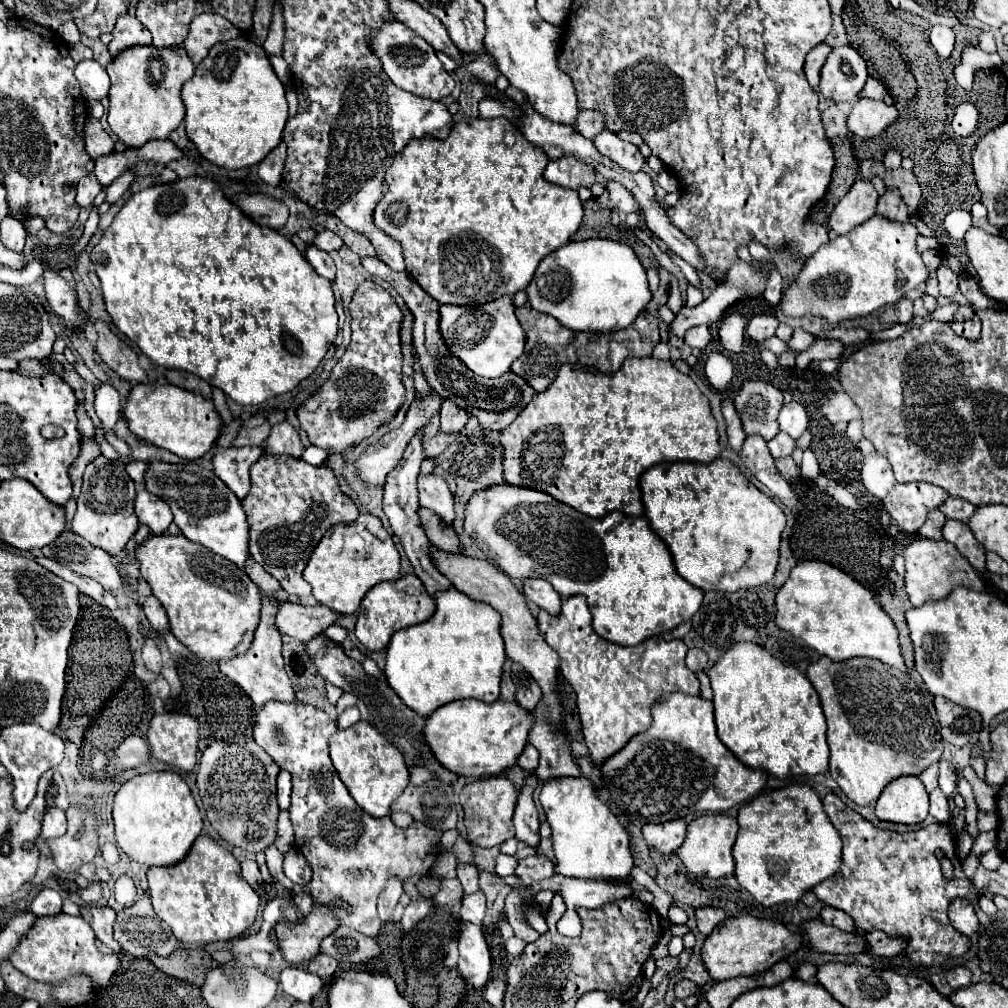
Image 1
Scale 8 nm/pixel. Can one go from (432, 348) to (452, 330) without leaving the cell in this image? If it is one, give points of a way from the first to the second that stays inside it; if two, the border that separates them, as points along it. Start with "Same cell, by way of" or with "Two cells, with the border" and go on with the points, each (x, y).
Two cells, with the border (440, 305), (438, 331), (441, 332), (442, 341), (446, 343), (446, 347), (453, 353), (453, 356), (456, 356), (471, 372), (483, 377)

